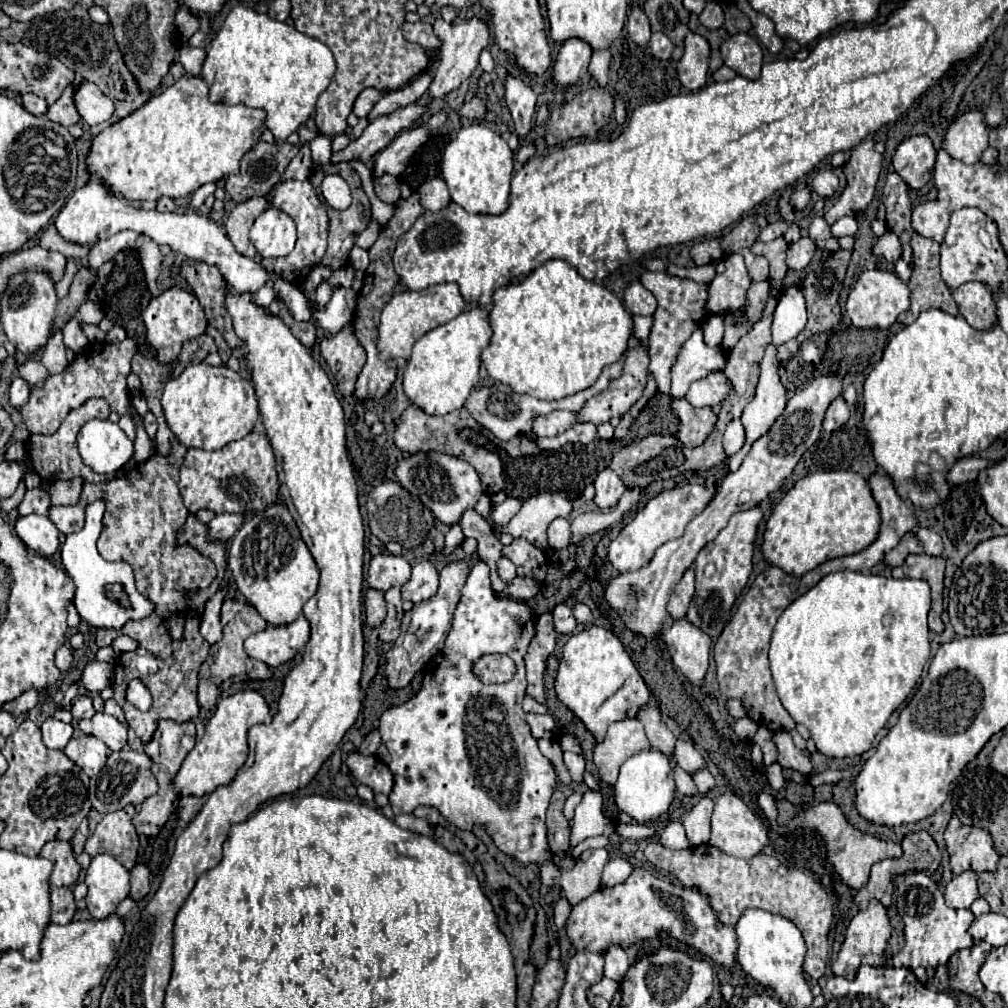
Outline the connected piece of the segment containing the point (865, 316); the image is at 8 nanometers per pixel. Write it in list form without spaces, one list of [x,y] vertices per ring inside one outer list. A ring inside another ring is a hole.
[[[866,269],[858,277],[854,289],[848,295],[846,313],[852,319],[854,327],[888,329],[896,323],[896,317],[910,307],[908,299],[910,299],[910,287],[896,273],[882,271],[882,269]]]

